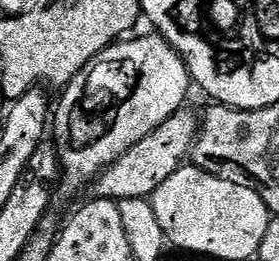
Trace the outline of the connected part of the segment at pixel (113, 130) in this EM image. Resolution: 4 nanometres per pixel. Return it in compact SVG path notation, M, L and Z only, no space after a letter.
M122 39L122 57L134 57L134 61L142 65L142 85L129 90L127 97L130 98L119 107L114 122L103 133L99 132L90 146L75 152L61 150L61 196L63 193L64 196L70 197L86 184L87 188L99 174L109 168L114 161L119 160L134 144L160 127L174 112L187 104L186 92L192 89L191 75L177 51L171 49L165 41Z

